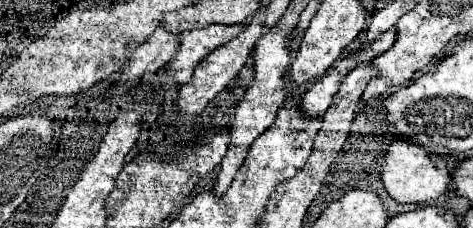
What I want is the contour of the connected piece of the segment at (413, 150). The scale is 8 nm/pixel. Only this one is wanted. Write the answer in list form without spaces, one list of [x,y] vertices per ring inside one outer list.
[[[398,138],[392,142],[388,148],[388,154],[382,164],[382,182],[388,190],[388,194],[396,202],[432,202],[438,196],[446,194],[452,184],[452,170],[450,166],[450,156],[442,154],[430,154],[422,144],[416,144],[408,138]]]

